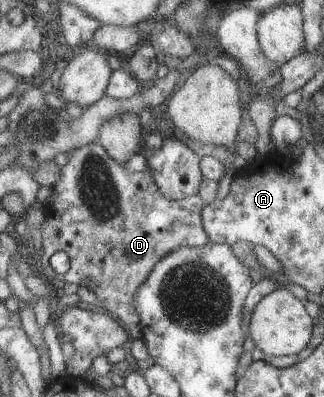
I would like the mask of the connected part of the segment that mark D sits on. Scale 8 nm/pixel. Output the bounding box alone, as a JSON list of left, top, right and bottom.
[39,142,208,327]

